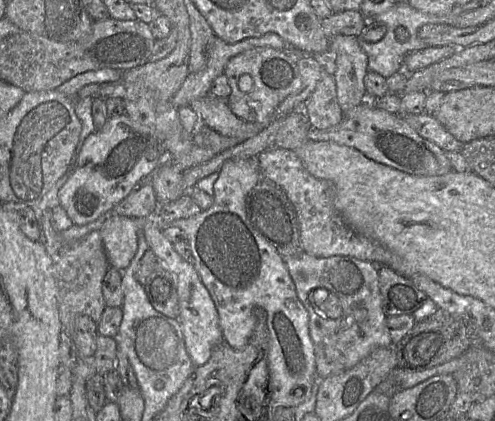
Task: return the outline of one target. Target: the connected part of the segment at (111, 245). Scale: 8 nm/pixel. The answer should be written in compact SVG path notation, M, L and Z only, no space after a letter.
M112 215L100 229L110 268L124 271L130 265L138 248L138 230L145 224L145 217Z

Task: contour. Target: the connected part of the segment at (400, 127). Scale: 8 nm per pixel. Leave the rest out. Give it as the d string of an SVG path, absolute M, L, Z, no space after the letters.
M370 101L363 102L343 115L342 121L328 129L317 129L313 126L308 130L309 141L334 142L360 151L367 158L377 163L392 167L418 176L440 176L452 171L446 152L435 143L420 136L400 114L394 115L374 107Z

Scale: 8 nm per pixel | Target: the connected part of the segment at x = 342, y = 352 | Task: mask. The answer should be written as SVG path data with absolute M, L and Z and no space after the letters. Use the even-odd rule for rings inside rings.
M305 252L284 259L297 296L309 313L309 333L316 357L317 354L325 354L341 363L346 370L357 365L375 349L394 346L386 327L387 316L382 308L378 265L351 256L322 258ZM317 288L327 289L337 296L342 306L339 318L328 318L310 301L310 295Z

